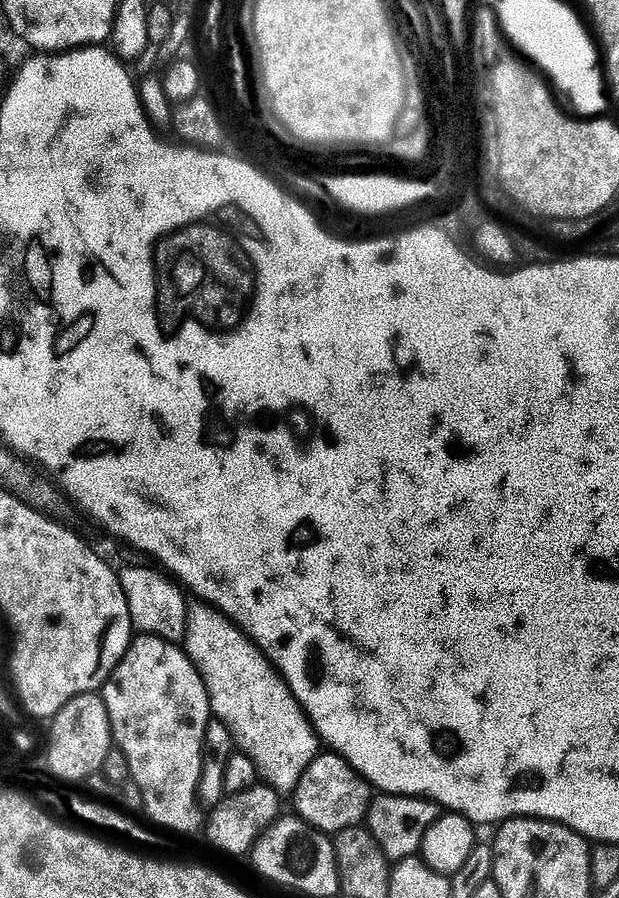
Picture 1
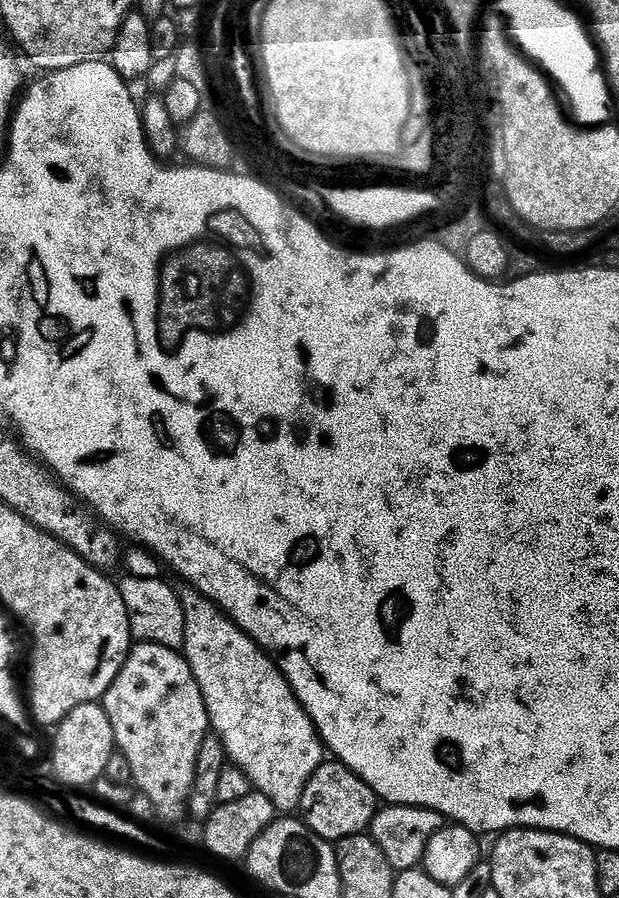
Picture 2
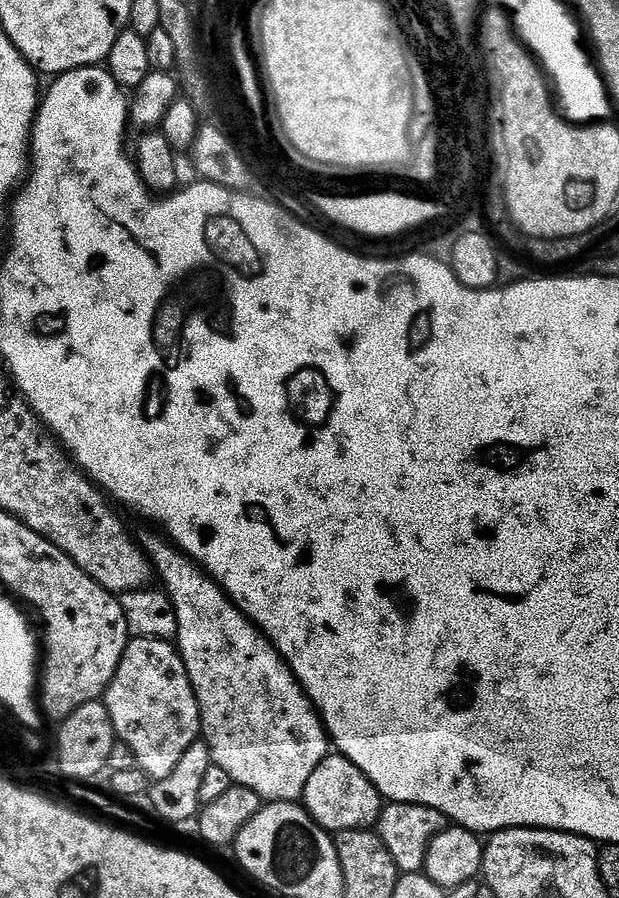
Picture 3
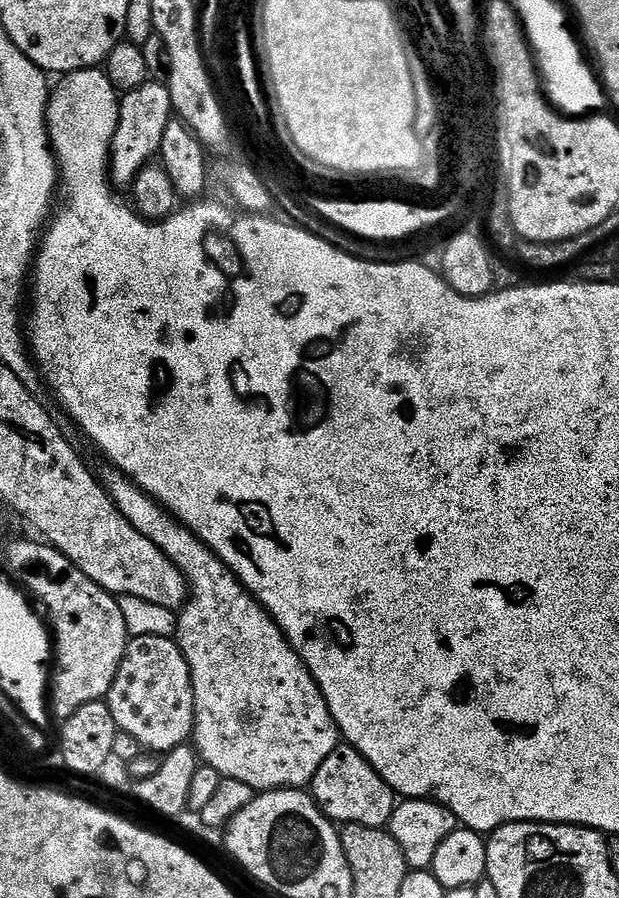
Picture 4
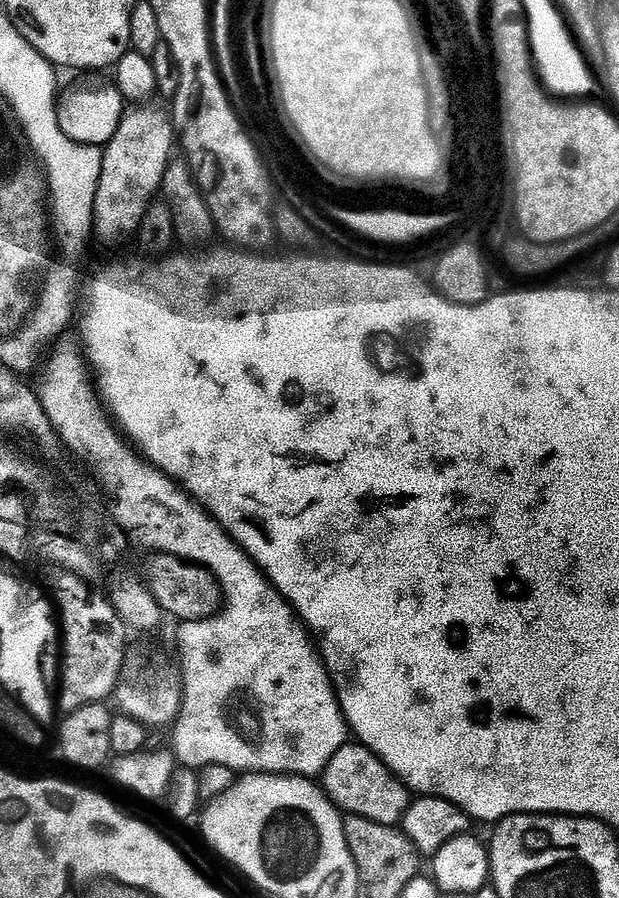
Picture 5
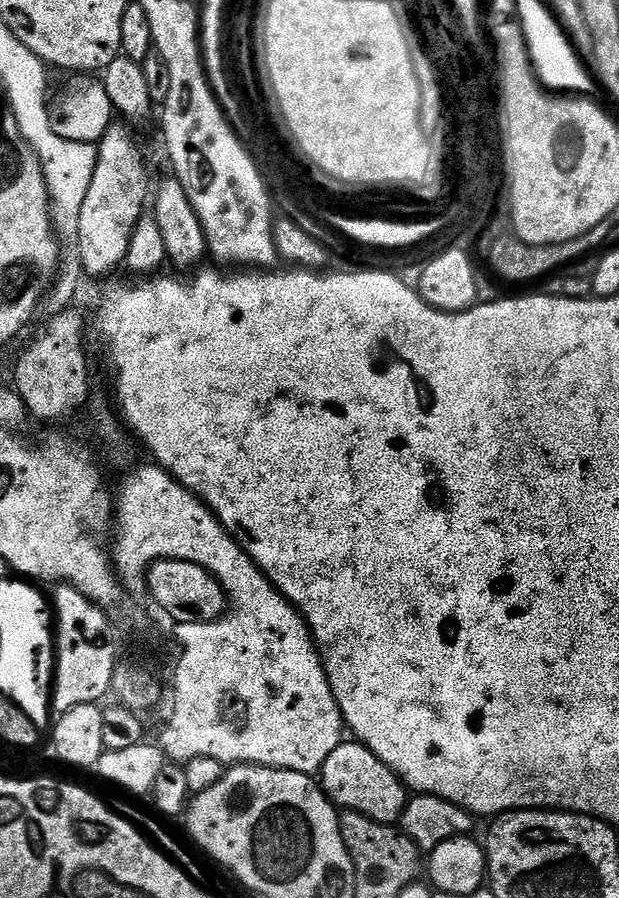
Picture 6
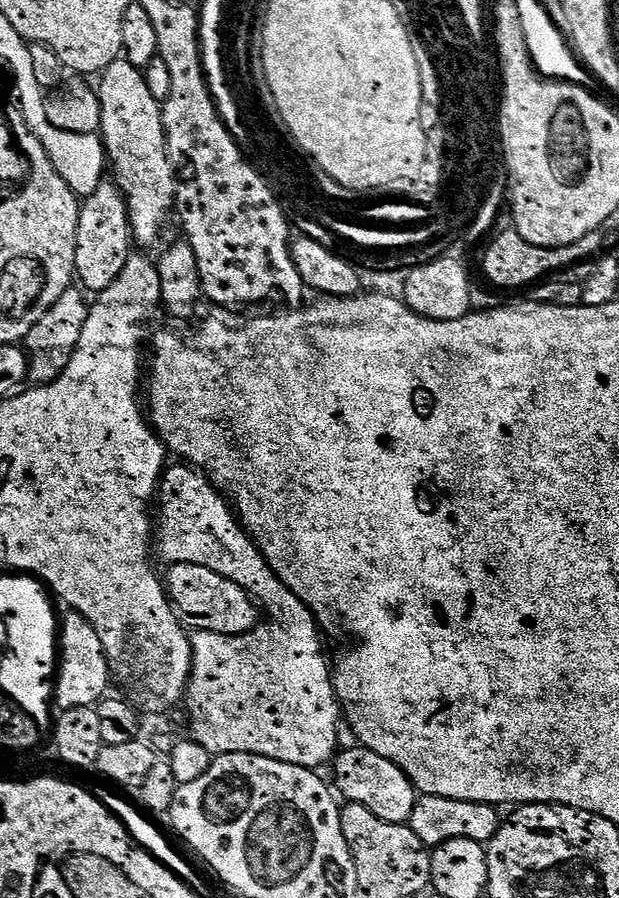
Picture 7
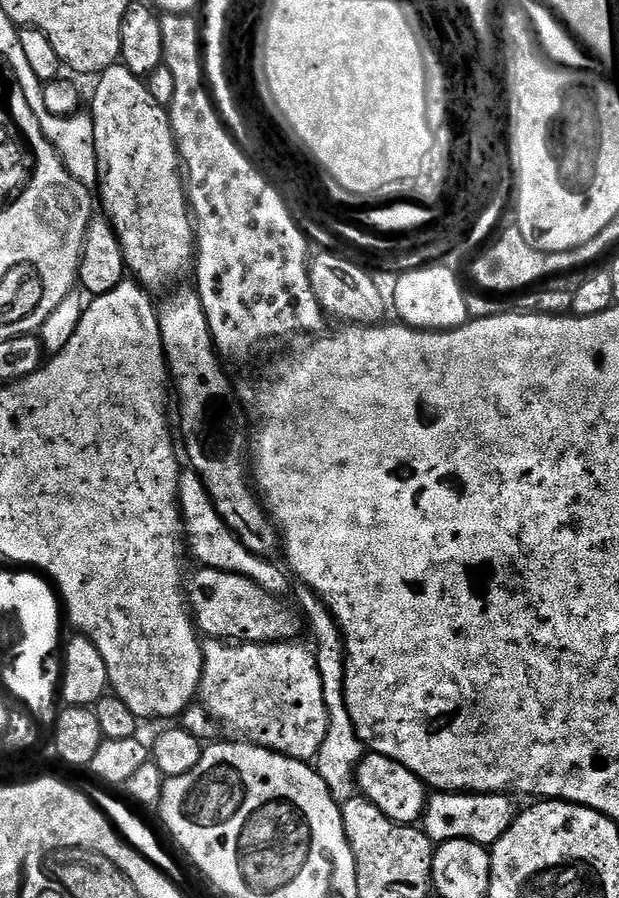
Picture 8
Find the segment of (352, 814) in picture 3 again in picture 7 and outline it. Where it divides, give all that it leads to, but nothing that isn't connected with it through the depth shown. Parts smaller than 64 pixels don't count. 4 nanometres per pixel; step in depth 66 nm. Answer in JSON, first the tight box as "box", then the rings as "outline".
{"box":[335,746,418,824],"outline":[[[357,746],[343,749],[335,757],[337,793],[349,804],[366,806],[370,814],[378,814],[382,822],[394,822],[395,824],[408,824],[412,819],[412,811],[418,799],[416,787],[412,780],[390,758],[382,758],[382,754],[374,754],[374,750]]]}

